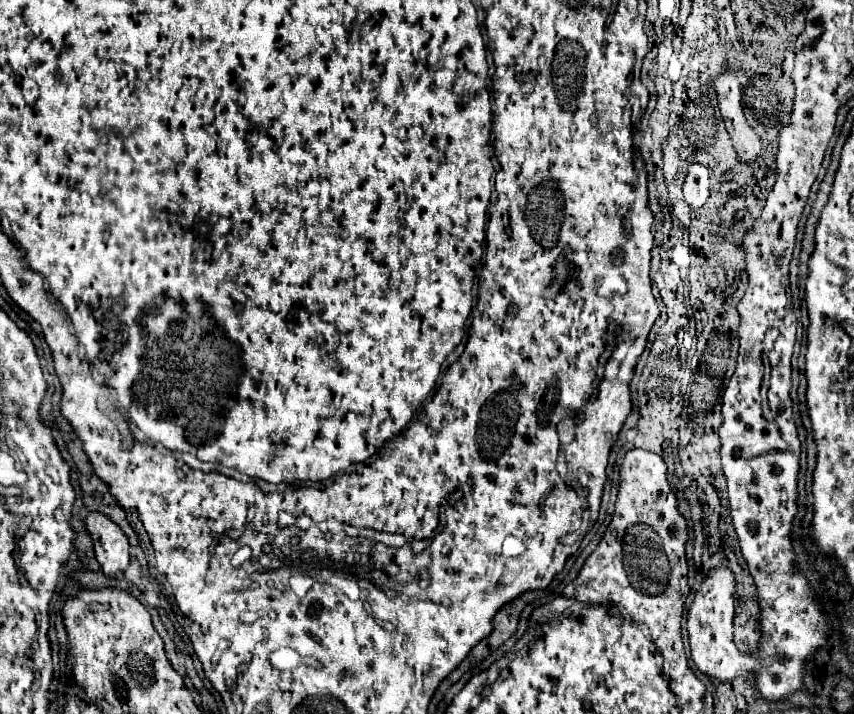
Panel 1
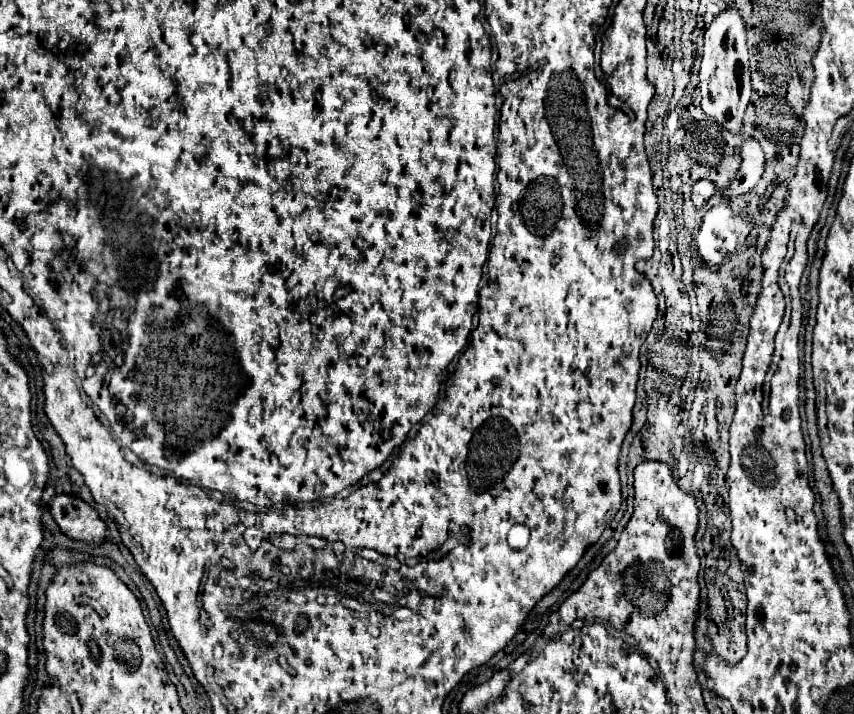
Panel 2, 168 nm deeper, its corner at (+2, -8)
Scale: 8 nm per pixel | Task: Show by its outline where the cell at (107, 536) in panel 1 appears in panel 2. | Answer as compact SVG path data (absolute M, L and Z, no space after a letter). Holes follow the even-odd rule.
M58 494L50 500L50 514L60 526L60 530L88 544L102 544L106 538L106 524L100 520L98 512L78 496Z

